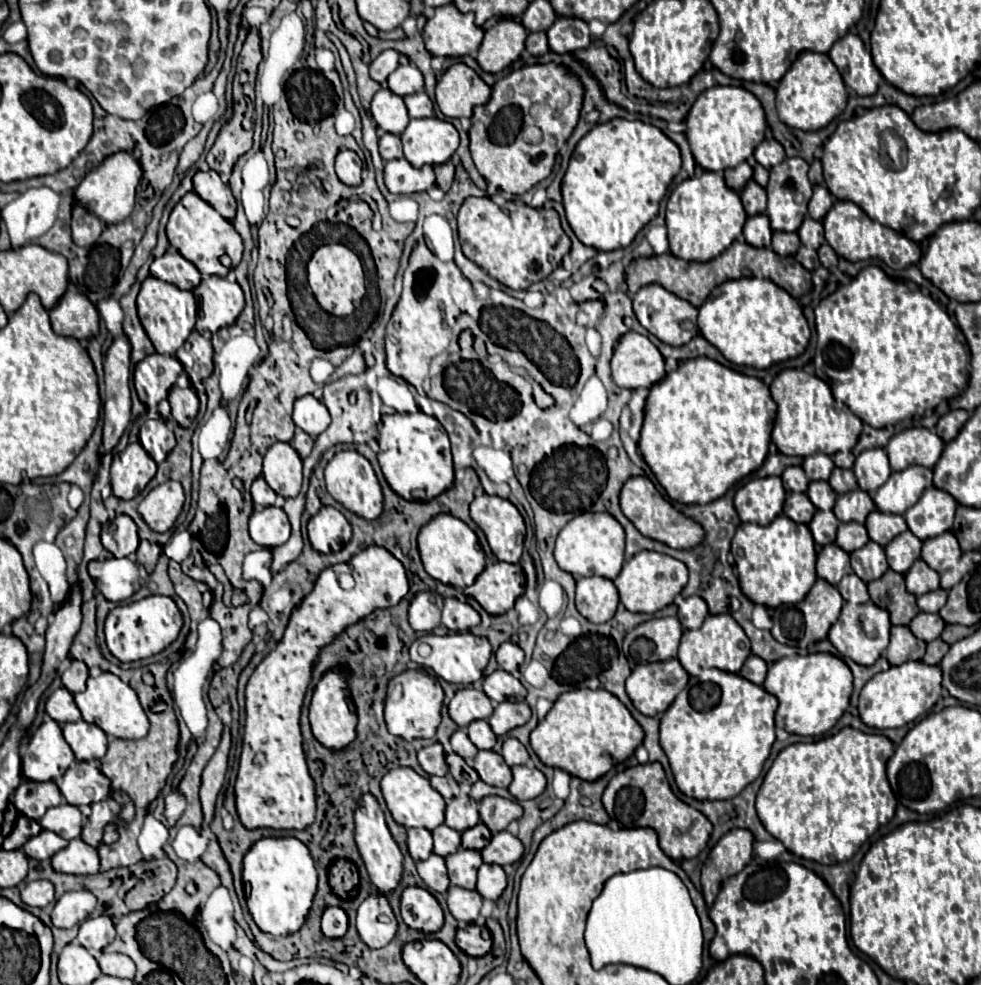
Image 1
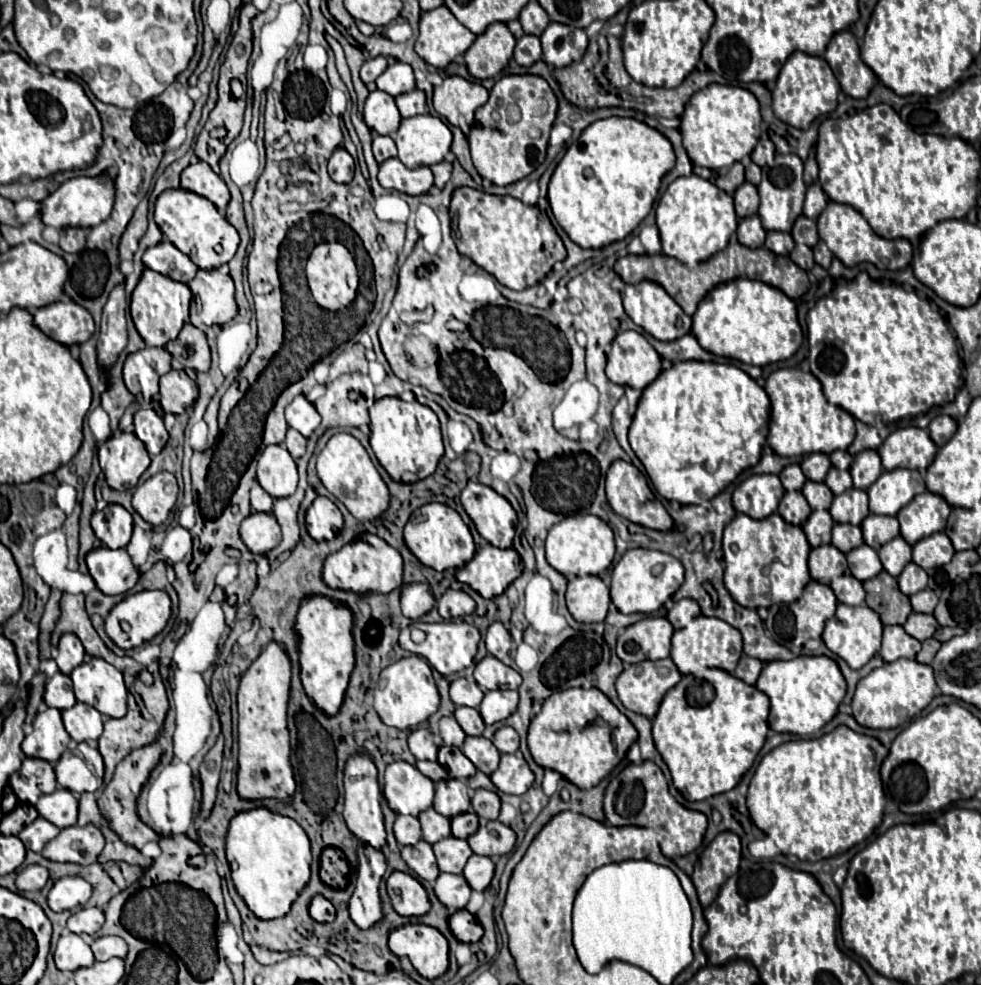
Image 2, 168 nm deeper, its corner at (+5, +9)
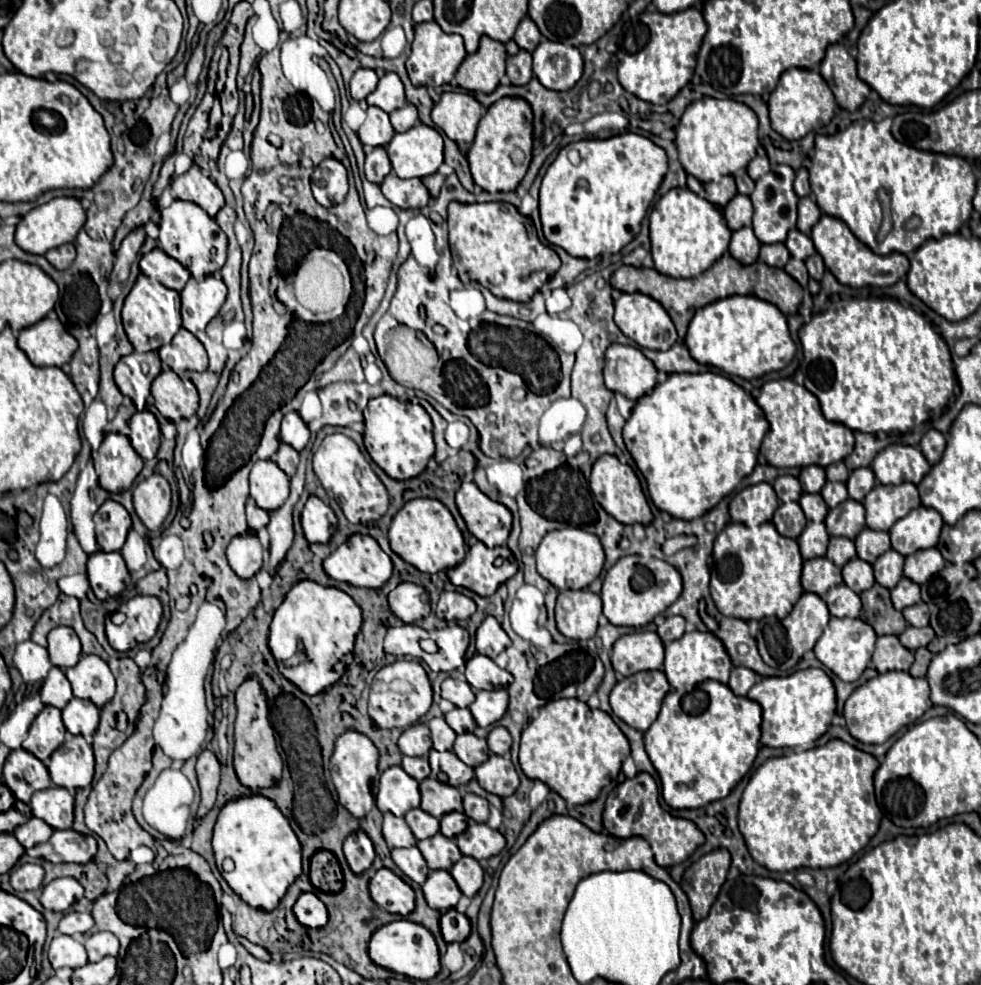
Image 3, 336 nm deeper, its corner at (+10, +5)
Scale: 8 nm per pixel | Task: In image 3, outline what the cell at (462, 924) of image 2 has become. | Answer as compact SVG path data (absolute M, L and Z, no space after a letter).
M450 909L440 917L440 929L446 943L462 943L470 935L470 919L456 909Z

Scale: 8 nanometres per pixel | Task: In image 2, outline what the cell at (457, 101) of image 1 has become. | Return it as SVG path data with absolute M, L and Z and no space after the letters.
M455 75L447 77L441 87L435 87L433 107L451 125L459 125L459 117L465 117L467 125L475 125L475 111L485 105L487 99L487 89Z

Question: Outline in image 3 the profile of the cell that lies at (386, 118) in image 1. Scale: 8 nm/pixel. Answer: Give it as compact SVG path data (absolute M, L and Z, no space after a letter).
M368 107L366 113L368 113L366 121L358 129L360 141L364 145L372 145L372 147L388 145L390 139L394 137L394 129L388 119L388 113L384 113L382 109L376 109L376 107Z

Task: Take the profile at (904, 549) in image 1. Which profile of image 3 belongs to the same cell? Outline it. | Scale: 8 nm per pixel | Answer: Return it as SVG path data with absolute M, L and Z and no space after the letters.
M890 549L888 553L882 553L872 567L874 567L876 581L878 581L880 585L884 585L886 589L892 589L892 587L896 587L896 583L898 583L900 577L902 577L904 557L902 557L900 553L896 553L894 549Z

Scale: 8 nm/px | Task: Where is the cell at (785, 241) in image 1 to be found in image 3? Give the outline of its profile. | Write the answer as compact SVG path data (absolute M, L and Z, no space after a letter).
M772 243L772 245L762 245L760 259L772 267L784 267L790 259L790 253L784 243Z

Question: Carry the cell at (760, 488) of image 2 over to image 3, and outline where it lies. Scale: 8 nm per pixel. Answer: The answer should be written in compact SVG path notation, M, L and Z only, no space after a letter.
M756 483L732 497L730 515L734 523L756 527L772 521L778 503L780 501L770 483Z

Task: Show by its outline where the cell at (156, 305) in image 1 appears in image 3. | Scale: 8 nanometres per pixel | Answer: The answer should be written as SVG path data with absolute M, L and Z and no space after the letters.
M138 275L136 285L128 293L124 307L122 307L122 323L124 331L134 345L134 351L144 353L144 351L156 351L172 337L176 331L182 327L182 317L180 317L180 293L174 289L168 289L160 285L160 281L150 279L146 275Z

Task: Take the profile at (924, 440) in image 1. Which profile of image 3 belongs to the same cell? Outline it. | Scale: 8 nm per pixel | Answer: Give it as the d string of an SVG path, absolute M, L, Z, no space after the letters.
M888 445L872 461L872 471L884 485L900 485L904 481L918 485L930 471L930 463L918 447Z

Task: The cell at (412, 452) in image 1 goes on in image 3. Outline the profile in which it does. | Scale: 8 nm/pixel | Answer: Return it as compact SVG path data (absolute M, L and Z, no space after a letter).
M390 395L374 397L364 409L364 425L364 445L372 461L396 481L418 477L434 455L432 419L422 405L414 405L410 401L402 403Z

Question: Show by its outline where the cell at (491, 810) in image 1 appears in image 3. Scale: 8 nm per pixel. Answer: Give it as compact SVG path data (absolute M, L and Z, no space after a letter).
M466 793L466 797L464 797L464 813L470 819L478 821L478 823L486 823L488 817L490 817L490 805L488 805L486 799L482 799L482 797L474 795L474 793Z

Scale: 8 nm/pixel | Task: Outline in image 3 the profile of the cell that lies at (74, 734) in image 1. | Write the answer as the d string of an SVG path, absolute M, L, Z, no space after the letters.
M72 699L64 711L62 711L62 721L66 731L70 731L72 735L82 735L86 739L90 739L100 723L100 709L86 699Z

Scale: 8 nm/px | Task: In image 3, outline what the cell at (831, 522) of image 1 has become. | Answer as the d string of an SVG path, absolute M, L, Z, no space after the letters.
M810 521L804 529L804 533L798 537L798 545L800 545L800 553L804 559L814 559L814 557L822 557L826 555L826 547L828 547L828 531L824 523L814 523Z

